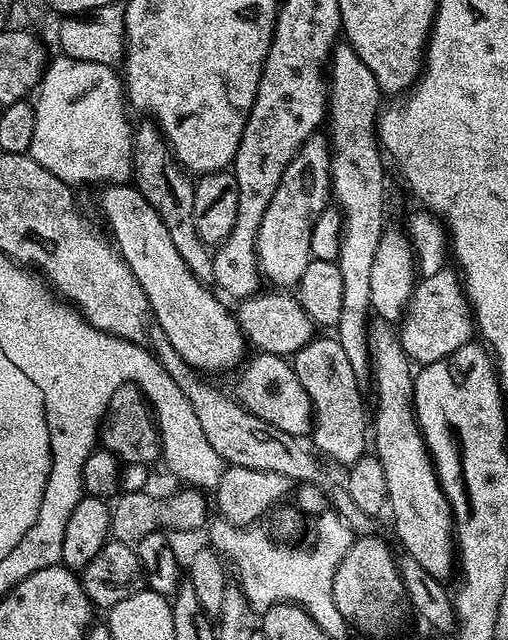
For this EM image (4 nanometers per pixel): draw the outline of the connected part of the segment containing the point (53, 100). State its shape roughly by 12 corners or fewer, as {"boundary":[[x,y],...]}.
{"boundary":[[63,55],[34,100],[29,158],[76,187],[125,184],[115,68]]}

